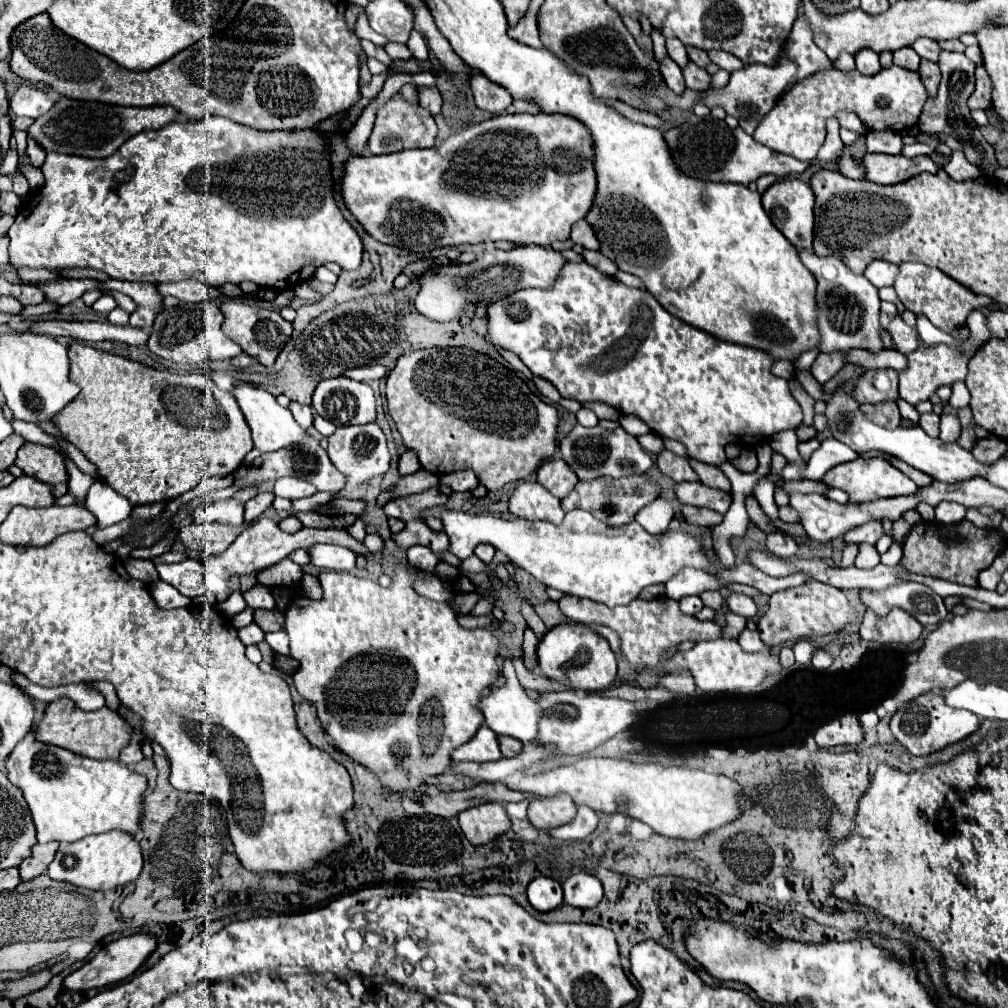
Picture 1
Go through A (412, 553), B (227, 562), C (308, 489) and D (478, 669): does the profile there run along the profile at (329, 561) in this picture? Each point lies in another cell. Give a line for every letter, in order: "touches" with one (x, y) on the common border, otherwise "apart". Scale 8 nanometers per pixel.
A: apart
B: touches (334, 544)
C: apart
D: touches (335, 570)

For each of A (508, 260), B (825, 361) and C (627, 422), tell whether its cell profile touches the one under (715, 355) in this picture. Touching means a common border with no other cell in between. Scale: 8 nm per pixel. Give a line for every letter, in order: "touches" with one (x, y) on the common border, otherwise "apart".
A: touches (529, 287)
B: apart
C: touches (639, 418)

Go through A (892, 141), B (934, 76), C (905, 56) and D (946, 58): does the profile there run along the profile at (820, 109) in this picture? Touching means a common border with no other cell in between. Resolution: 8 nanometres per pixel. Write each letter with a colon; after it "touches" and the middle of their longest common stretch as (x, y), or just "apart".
A: touches (884, 130)
B: touches (923, 84)
C: touches (904, 68)
D: touches (919, 116)

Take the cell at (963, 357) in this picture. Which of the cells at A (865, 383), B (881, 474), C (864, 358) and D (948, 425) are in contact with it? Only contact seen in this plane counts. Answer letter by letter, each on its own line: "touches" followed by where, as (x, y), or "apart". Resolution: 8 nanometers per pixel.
A: touches (898, 384)
B: apart
C: touches (906, 366)
D: apart

